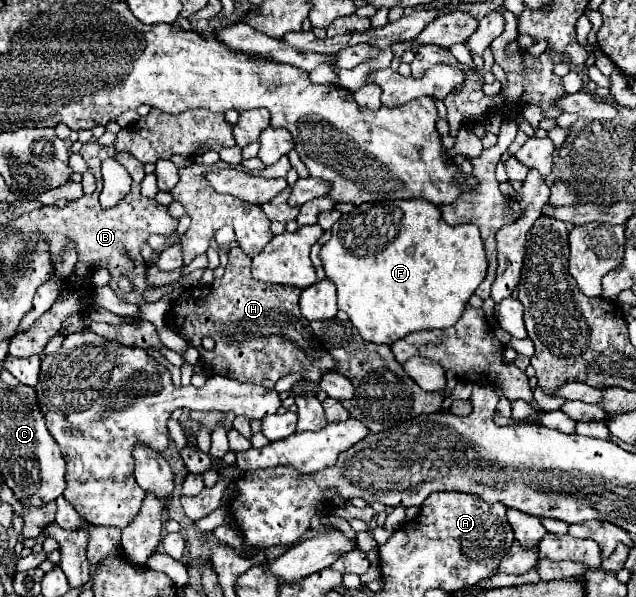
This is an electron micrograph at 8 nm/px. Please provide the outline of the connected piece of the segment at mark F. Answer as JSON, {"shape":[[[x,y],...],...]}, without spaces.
{"shape":[[[402,199],[402,201],[372,201],[372,203],[362,203],[358,207],[354,207],[350,213],[340,217],[340,223],[332,225],[332,235],[330,239],[322,245],[320,249],[320,261],[322,267],[326,271],[326,277],[336,285],[338,291],[338,309],[342,309],[348,319],[352,321],[352,325],[358,329],[360,335],[364,335],[364,339],[372,341],[372,343],[386,343],[392,345],[396,339],[412,333],[412,331],[424,331],[424,329],[446,329],[452,327],[452,323],[456,323],[456,319],[462,315],[464,305],[468,303],[468,299],[474,295],[476,287],[482,283],[482,279],[486,277],[486,253],[484,253],[484,245],[480,239],[480,231],[476,225],[448,225],[442,219],[442,213],[436,205],[428,203],[426,199]]]}

